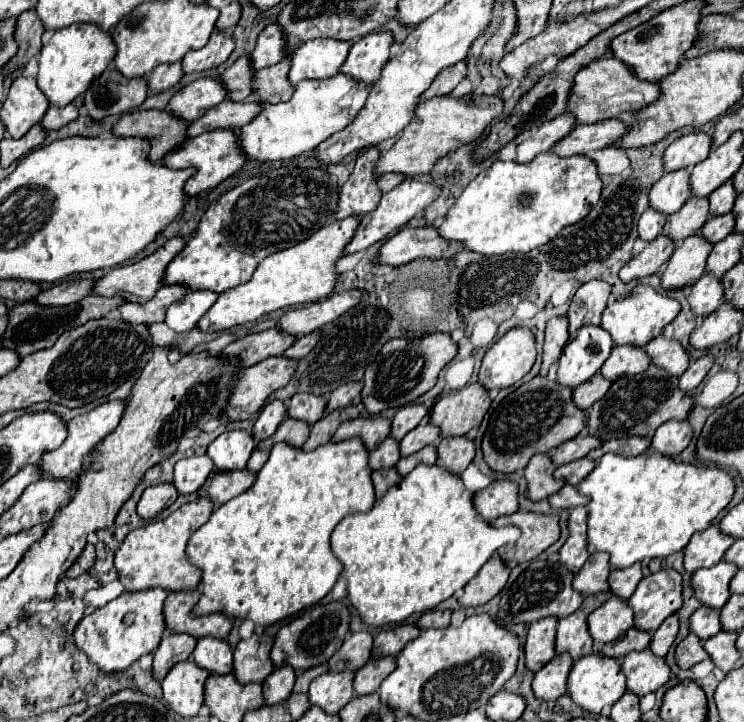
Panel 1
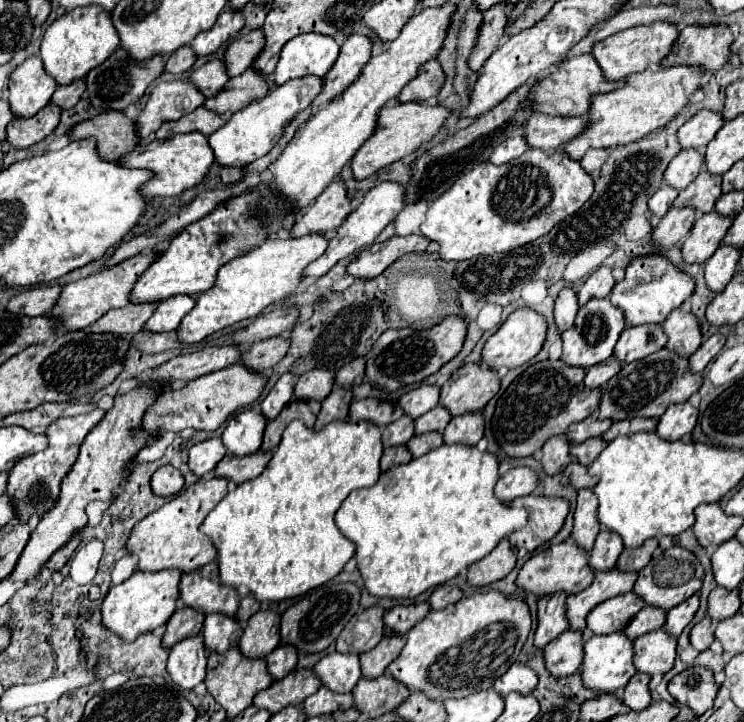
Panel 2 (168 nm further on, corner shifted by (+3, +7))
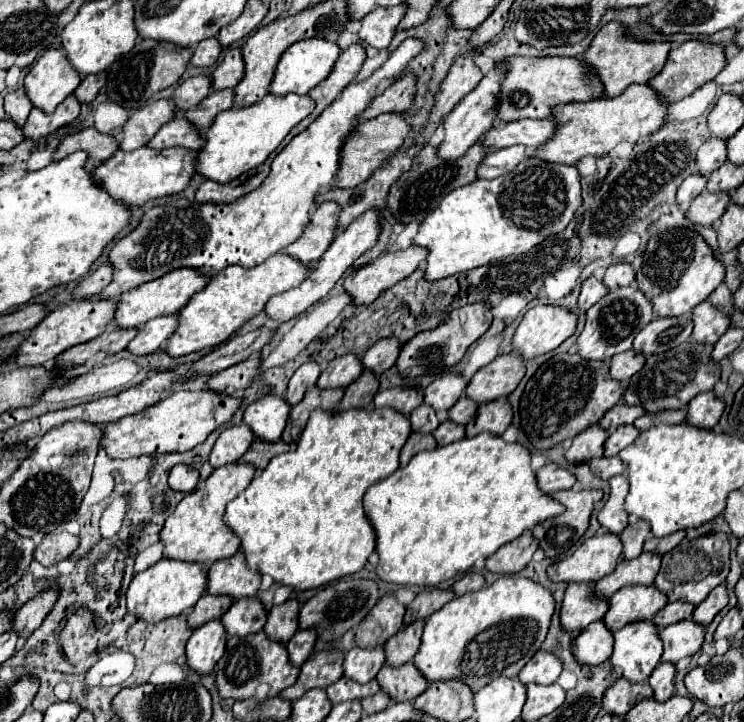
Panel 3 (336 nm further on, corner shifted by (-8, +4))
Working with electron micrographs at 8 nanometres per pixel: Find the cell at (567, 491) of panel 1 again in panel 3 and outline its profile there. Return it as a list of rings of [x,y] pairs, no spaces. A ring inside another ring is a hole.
[[[600,457],[590,461],[590,469],[602,479],[610,479],[612,475],[626,473],[626,463],[620,461],[618,457]]]

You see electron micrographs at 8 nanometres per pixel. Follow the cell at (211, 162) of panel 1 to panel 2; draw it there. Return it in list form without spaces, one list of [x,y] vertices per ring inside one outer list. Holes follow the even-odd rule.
[[[189,132],[189,134],[171,136],[165,140],[143,142],[133,152],[129,152],[129,156],[125,156],[121,164],[125,164],[127,168],[151,170],[155,176],[143,188],[143,194],[147,198],[155,198],[155,196],[179,196],[181,192],[193,188],[207,176],[207,172],[215,164],[215,158],[213,158],[213,150],[209,146],[207,136],[201,132]]]

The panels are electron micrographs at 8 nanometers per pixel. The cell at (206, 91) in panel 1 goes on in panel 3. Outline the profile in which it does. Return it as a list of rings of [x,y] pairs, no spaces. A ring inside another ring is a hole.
[[[160,99],[154,103],[148,103],[146,107],[134,111],[128,121],[122,127],[122,141],[120,149],[122,151],[134,151],[140,149],[152,139],[152,135],[170,119],[174,119],[176,107],[172,101]]]

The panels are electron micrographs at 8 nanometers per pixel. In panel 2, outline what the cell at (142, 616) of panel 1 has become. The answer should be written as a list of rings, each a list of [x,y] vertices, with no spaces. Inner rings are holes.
[[[161,570],[161,572],[135,572],[133,576],[129,576],[125,582],[111,586],[103,604],[101,604],[101,622],[107,630],[111,630],[113,634],[117,634],[121,640],[125,642],[133,642],[137,640],[141,634],[153,632],[157,626],[163,626],[169,616],[175,612],[177,608],[177,584],[179,584],[181,574],[173,572],[173,570]]]

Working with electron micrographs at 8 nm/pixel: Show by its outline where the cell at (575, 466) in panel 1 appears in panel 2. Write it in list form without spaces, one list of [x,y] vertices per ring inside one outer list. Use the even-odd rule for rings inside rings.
[[[601,438],[585,440],[585,442],[581,442],[581,444],[577,444],[577,446],[571,448],[571,458],[577,458],[579,464],[589,466],[589,464],[599,456],[599,452],[601,452],[605,446],[607,446],[607,442],[603,442]]]

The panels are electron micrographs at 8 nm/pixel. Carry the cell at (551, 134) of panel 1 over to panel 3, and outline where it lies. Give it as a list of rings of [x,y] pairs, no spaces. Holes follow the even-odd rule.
[[[512,145],[500,151],[490,151],[484,155],[482,163],[476,169],[478,179],[496,179],[504,173],[510,173],[526,157],[526,147]]]

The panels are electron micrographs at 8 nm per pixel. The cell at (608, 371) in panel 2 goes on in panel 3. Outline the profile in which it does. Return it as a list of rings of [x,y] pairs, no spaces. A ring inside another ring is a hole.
[[[624,351],[624,353],[612,357],[610,375],[612,375],[612,379],[626,381],[634,373],[638,373],[644,367],[644,363],[646,363],[646,355],[642,355],[638,351]]]

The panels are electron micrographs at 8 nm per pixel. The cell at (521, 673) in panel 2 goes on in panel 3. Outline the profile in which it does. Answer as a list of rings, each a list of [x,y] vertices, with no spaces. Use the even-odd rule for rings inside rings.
[[[538,651],[526,665],[524,669],[520,671],[520,681],[524,685],[528,683],[542,683],[542,685],[548,685],[548,683],[556,683],[558,677],[562,673],[562,661],[560,657],[556,657],[554,653],[548,653],[548,651]]]

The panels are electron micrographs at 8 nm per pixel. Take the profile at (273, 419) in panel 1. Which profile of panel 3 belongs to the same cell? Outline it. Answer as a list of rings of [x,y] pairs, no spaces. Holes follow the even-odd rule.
[[[304,363],[302,367],[298,367],[298,371],[292,375],[290,383],[288,383],[288,389],[286,389],[286,395],[284,399],[294,407],[296,403],[300,403],[300,399],[304,397],[306,389],[312,387],[318,377],[320,377],[322,369],[318,363]]]

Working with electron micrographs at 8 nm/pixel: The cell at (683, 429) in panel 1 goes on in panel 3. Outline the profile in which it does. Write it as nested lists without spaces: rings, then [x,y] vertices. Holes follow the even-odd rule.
[[[714,391],[700,393],[688,403],[688,421],[686,423],[700,427],[700,429],[712,429],[720,421],[724,409],[726,409],[724,399],[716,397]]]

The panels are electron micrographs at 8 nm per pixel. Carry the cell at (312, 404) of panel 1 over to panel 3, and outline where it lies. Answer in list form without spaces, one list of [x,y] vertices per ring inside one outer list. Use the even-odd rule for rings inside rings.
[[[344,355],[340,359],[332,359],[330,365],[322,371],[318,379],[318,387],[332,389],[332,387],[348,387],[362,375],[364,367],[360,355]]]

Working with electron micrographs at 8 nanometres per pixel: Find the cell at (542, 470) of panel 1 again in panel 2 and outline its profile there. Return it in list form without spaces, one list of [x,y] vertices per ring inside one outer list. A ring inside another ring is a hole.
[[[565,434],[553,436],[543,444],[543,448],[541,448],[541,452],[543,452],[541,466],[543,466],[545,474],[555,476],[555,474],[559,474],[567,468],[567,464],[571,462],[569,448],[571,448],[571,444],[565,440]]]

